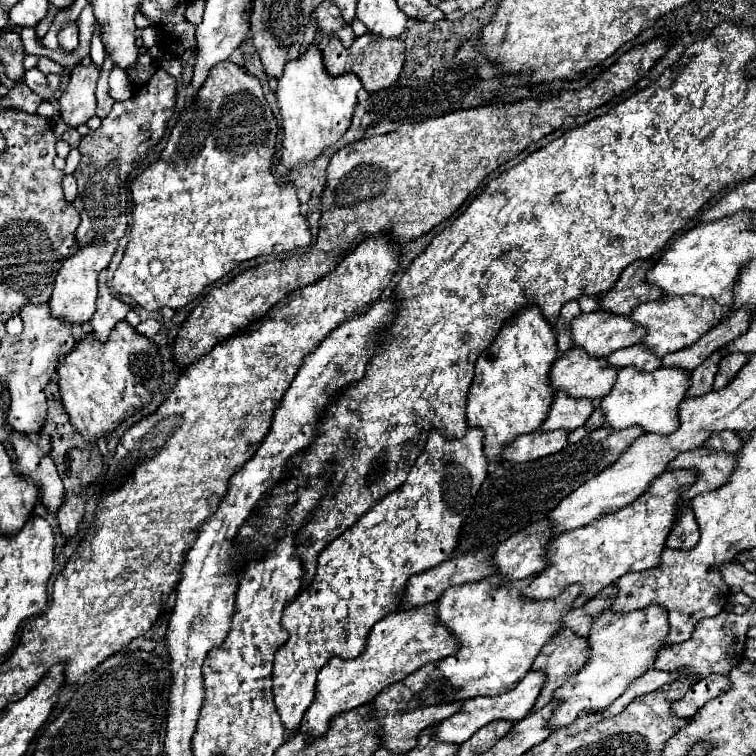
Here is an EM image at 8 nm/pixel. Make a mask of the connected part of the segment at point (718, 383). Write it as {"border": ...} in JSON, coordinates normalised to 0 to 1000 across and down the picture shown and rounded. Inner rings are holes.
{"border":[[[968,467],[968,470],[960,470],[960,472],[955,472],[955,478],[950,480],[950,493],[947,493],[947,499],[944,499],[944,517],[950,517],[950,515],[958,515],[971,499],[974,499],[974,493],[981,488],[981,483],[987,480],[987,470],[984,467]]]}

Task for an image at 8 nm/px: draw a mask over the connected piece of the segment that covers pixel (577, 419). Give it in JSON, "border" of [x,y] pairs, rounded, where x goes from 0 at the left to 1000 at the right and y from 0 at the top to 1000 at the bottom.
{"border":[[[735,517],[728,546],[712,570],[717,573],[733,567],[759,570],[762,565],[770,565],[778,557],[783,544],[786,544],[786,533],[780,528],[754,528],[749,525],[749,520]]]}

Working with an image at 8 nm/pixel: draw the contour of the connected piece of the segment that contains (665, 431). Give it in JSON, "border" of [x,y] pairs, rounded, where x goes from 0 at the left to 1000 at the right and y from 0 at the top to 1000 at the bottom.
{"border":[[[825,485],[817,491],[810,517],[791,533],[791,541],[799,549],[799,565],[807,570],[820,570],[825,565],[847,562],[852,573],[886,575],[897,567],[897,533],[905,528],[910,512],[913,493],[905,488],[873,485],[865,493],[849,493],[839,485]]]}

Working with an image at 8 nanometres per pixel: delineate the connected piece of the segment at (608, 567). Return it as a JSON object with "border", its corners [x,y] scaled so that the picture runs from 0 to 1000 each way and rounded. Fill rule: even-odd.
{"border":[[[915,623],[876,626],[860,644],[852,657],[844,657],[836,668],[817,673],[815,679],[799,681],[796,687],[783,689],[775,697],[759,700],[757,705],[743,705],[722,721],[725,750],[717,753],[701,774],[693,779],[698,792],[728,792],[743,784],[754,771],[767,771],[770,784],[759,795],[759,803],[772,800],[786,790],[796,776],[812,771],[820,761],[833,755],[852,755],[873,747],[873,731],[878,726],[881,710],[894,687],[894,671],[902,668],[897,647],[918,636]]]}

